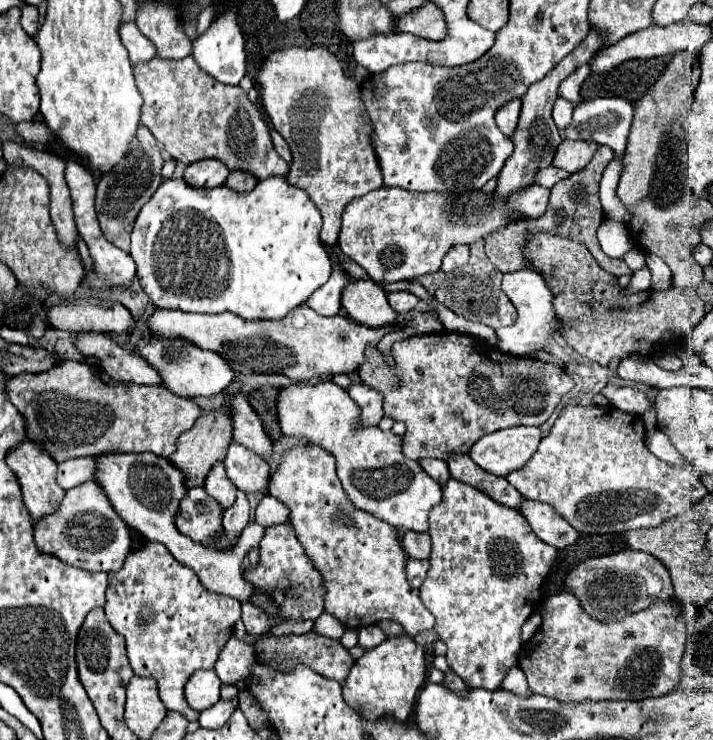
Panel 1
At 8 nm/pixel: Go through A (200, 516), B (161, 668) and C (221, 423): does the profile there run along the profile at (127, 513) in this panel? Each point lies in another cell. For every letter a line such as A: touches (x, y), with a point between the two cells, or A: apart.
A: touches (177, 527)
B: touches (194, 571)
C: touches (180, 471)

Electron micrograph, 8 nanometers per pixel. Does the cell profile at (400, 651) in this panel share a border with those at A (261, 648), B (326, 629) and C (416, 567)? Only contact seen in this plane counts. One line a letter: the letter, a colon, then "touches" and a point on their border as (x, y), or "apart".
A: touches (349, 673)
B: apart
C: apart

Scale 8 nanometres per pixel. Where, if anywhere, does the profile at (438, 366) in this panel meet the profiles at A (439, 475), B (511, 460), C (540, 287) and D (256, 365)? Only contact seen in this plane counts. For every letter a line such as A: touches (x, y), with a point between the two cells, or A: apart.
A: touches (433, 457)
B: touches (498, 430)
C: touches (512, 354)
D: touches (365, 357)

